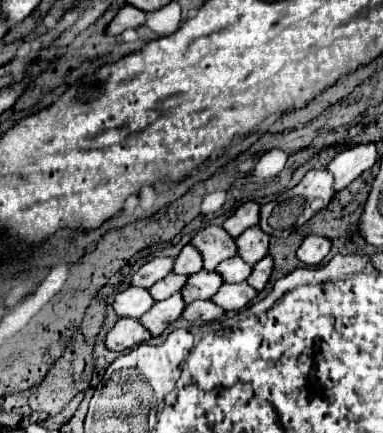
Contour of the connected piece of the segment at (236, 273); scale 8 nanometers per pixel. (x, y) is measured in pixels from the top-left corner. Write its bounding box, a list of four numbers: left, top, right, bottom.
[216,257,252,283]

